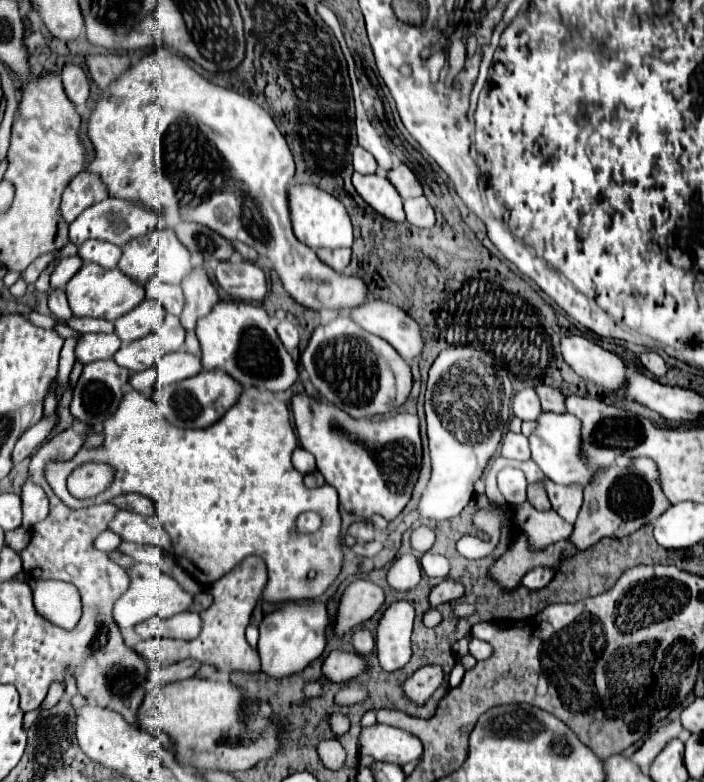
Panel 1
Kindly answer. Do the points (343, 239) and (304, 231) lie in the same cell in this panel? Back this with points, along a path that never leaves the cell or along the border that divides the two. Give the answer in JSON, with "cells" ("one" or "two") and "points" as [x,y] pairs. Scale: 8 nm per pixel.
{"cells":"one","points":[[323,229]]}

